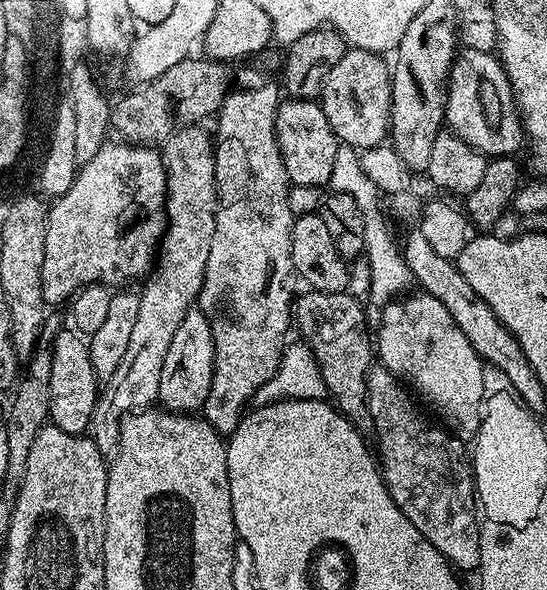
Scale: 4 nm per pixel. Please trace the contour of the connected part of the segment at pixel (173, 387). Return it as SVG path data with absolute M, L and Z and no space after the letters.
M194 306L183 314L183 322L179 322L179 330L175 330L171 338L167 358L163 358L163 374L159 374L157 395L160 407L166 412L200 413L207 402L207 394L211 394L214 364L215 344L211 338L211 326L200 307Z

